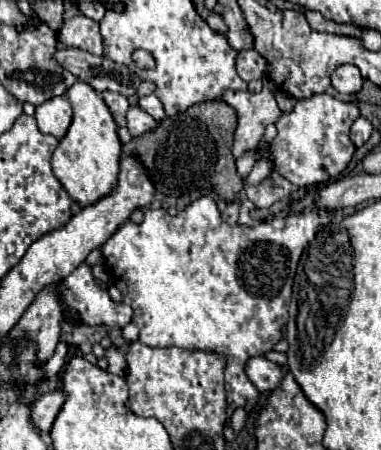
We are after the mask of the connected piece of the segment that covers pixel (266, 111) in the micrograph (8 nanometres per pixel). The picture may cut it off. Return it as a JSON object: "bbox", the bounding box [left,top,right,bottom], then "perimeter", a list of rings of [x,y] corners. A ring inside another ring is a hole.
{"bbox":[224,77,282,159],"perimeter":[[[264,77],[264,89],[260,93],[248,93],[248,91],[224,91],[224,101],[236,111],[238,115],[238,135],[234,137],[232,155],[234,159],[242,157],[246,151],[252,151],[258,147],[266,125],[274,123],[282,111],[276,105],[274,99],[274,81]]]}

